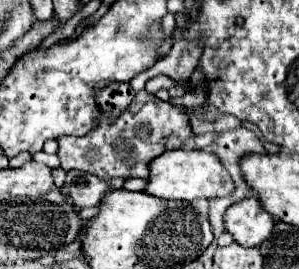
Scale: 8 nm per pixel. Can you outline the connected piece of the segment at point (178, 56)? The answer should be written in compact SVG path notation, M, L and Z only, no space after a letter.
M177 40L173 44L171 52L163 60L157 60L157 64L153 68L149 68L149 70L141 72L137 78L133 78L131 86L135 92L139 92L139 90L143 90L145 82L157 74L169 76L171 80L177 82L177 86L185 86L189 82L189 76L193 74L193 70L199 64L199 58L201 58L201 48L199 48L197 40L193 40L193 42Z

